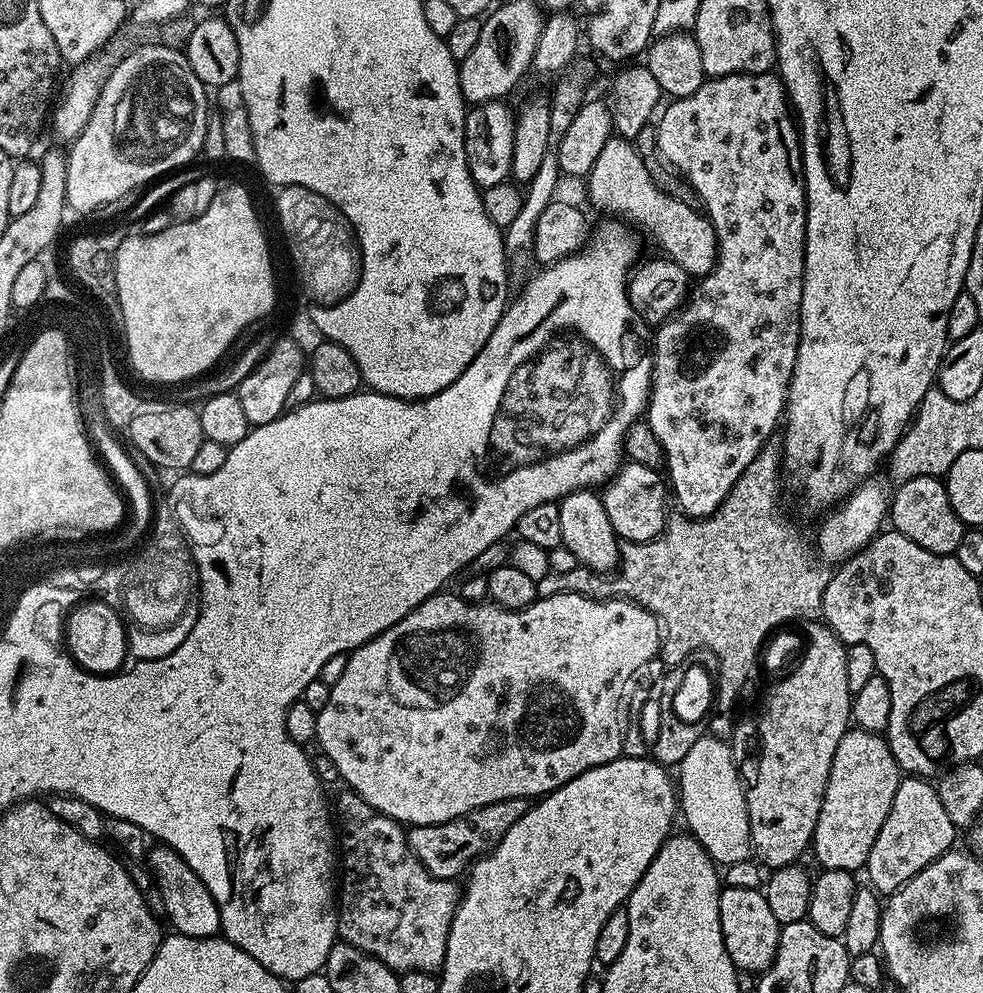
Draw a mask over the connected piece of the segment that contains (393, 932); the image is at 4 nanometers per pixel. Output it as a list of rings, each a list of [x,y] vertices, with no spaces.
[[[344,790],[344,793],[337,800],[334,800],[334,812],[338,817],[338,856],[342,861],[342,879],[338,884],[338,911],[336,914],[337,937],[343,943],[378,958],[387,968],[391,968],[397,974],[406,972],[439,973],[446,958],[446,938],[450,934],[450,922],[460,905],[461,885],[456,880],[439,880],[430,875],[426,870],[426,866],[422,866],[420,859],[412,852],[412,847],[408,844],[408,837],[400,821],[391,820],[390,817],[383,816],[381,812],[374,810],[374,806],[367,804],[357,792]]]

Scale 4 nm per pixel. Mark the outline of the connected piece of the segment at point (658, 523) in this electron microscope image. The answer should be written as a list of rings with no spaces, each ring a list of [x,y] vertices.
[[[633,460],[621,463],[616,475],[603,485],[602,499],[606,506],[606,518],[610,518],[610,526],[614,526],[621,541],[650,542],[660,536],[668,523],[670,492],[665,477],[650,466],[642,466]]]

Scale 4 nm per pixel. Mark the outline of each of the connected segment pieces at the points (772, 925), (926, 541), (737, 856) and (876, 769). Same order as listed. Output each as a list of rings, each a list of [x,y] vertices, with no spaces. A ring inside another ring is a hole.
[[[725,887],[720,894],[718,914],[722,922],[722,938],[726,942],[726,954],[744,974],[759,974],[766,971],[778,954],[778,938],[781,925],[770,911],[770,902],[766,902],[760,888],[738,890]]]
[[[934,476],[910,478],[910,482],[899,485],[895,491],[890,496],[891,527],[910,538],[910,542],[918,542],[922,550],[930,550],[939,556],[955,554],[966,526],[960,521],[958,514],[954,514],[954,506],[950,506],[943,479]]]
[[[702,735],[678,765],[678,808],[682,820],[684,816],[687,831],[720,866],[742,862],[753,855],[746,784],[740,781],[728,743],[718,736]]]
[[[849,727],[842,742],[838,742],[838,750],[834,750],[818,826],[810,845],[811,851],[816,851],[821,869],[855,873],[856,868],[863,869],[867,865],[870,846],[874,846],[874,838],[878,838],[878,830],[882,830],[882,822],[886,822],[886,814],[890,814],[890,802],[894,802],[894,794],[898,794],[901,779],[902,770],[884,736]]]

